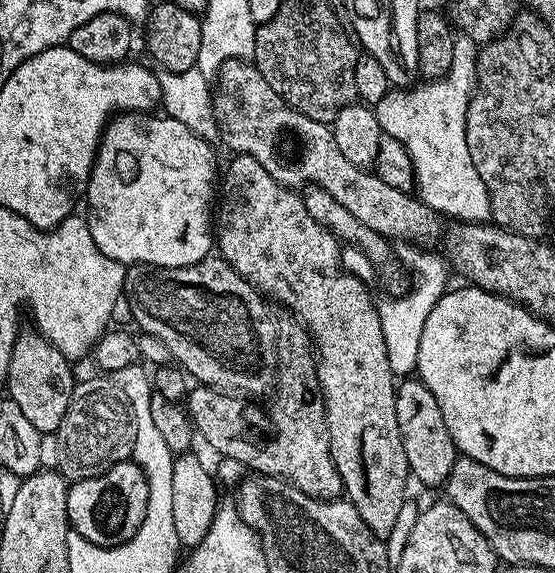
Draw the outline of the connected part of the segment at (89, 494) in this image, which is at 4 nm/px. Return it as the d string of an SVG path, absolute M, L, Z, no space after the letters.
M133 461L112 463L91 479L79 479L68 487L68 517L73 531L94 546L114 547L126 543L140 529L146 512L148 485Z

